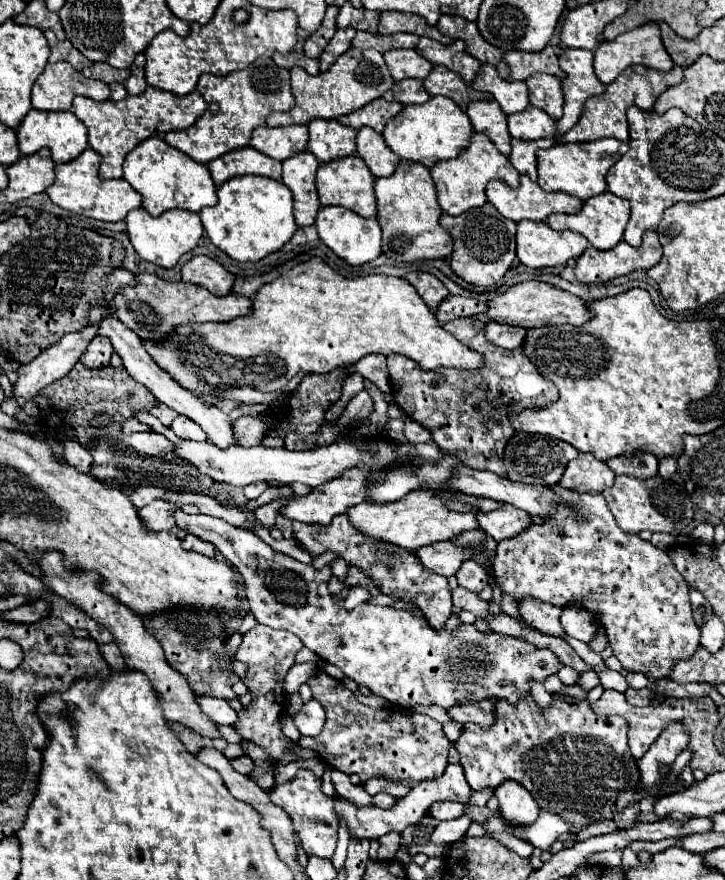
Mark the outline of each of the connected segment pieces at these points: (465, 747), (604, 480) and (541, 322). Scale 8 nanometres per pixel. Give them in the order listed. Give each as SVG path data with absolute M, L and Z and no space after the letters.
M524 697L524 701L510 705L504 701L496 703L496 723L488 731L480 731L480 727L466 727L466 731L456 741L458 753L460 753L460 765L464 767L468 785L472 791L480 789L496 789L504 781L518 781L522 787L530 791L530 795L536 799L540 809L556 813L566 823L570 823L570 833L578 833L582 827L588 827L602 819L612 819L616 811L626 809L632 803L642 801L644 797L664 797L678 791L684 791L686 785L680 779L680 775L666 787L670 767L660 767L660 779L650 787L640 787L640 769L636 765L636 759L630 755L628 749L628 721L624 717L606 717L600 713L594 713L584 703L560 703L560 699L554 699L552 705L546 711L540 711L532 697Z
M580 453L568 463L560 485L578 493L602 493L614 485L614 477L614 471L592 453Z
M524 281L514 287L510 287L506 293L498 295L494 301L488 303L488 317L494 319L496 323L506 323L506 325L516 325L524 329L534 329L534 327L546 327L546 325L584 325L586 321L592 319L592 313L588 309L588 303L576 295L570 295L564 289L558 289L550 283L540 283L540 281Z

